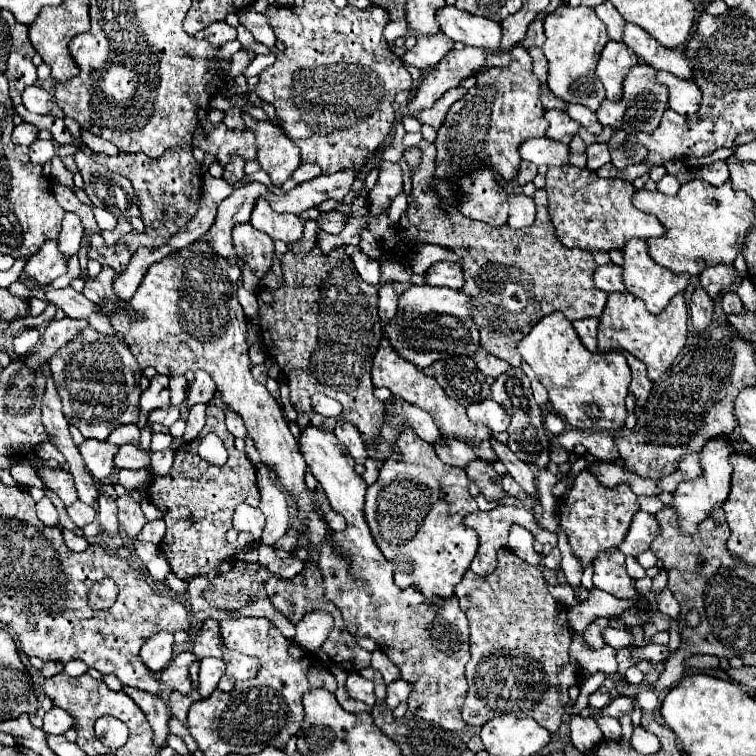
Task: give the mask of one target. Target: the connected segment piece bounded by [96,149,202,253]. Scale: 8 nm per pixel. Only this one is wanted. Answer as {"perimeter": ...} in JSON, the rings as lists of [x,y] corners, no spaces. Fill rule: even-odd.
{"perimeter":[[[172,149],[166,153],[166,157],[160,159],[150,159],[144,153],[118,153],[114,157],[108,157],[104,153],[96,155],[96,161],[106,165],[108,169],[120,173],[126,177],[138,199],[140,199],[140,213],[146,229],[142,233],[126,233],[118,239],[118,243],[126,245],[130,253],[134,253],[138,247],[162,247],[168,243],[172,235],[176,235],[198,211],[200,203],[200,187],[202,179],[198,181],[200,175],[200,163],[194,159],[192,149]]]}

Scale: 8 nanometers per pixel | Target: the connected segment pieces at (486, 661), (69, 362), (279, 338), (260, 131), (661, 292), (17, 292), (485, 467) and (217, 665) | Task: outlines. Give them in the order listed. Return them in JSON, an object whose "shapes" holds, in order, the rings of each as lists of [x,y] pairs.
{"shapes":[[[[500,549],[498,567],[494,569],[494,573],[480,577],[468,569],[462,581],[456,585],[454,595],[458,597],[460,607],[464,609],[470,621],[472,659],[466,665],[466,679],[470,689],[462,709],[464,721],[468,725],[482,727],[486,721],[494,717],[512,713],[516,717],[532,717],[550,733],[554,733],[560,727],[562,715],[570,703],[568,687],[578,683],[578,673],[576,661],[568,653],[574,631],[568,623],[566,609],[558,605],[548,593],[542,573],[536,567],[518,559],[508,549]]],[[[88,327],[48,363],[64,405],[64,417],[70,425],[80,429],[84,439],[106,441],[118,425],[138,423],[142,371],[132,353],[126,351],[128,347],[108,347],[108,343],[98,341],[98,331]]],[[[314,247],[306,257],[296,257],[288,251],[284,255],[282,271],[284,285],[276,291],[262,291],[258,295],[260,315],[254,321],[260,325],[264,351],[272,355],[280,369],[286,373],[290,385],[290,403],[298,411],[298,427],[306,429],[306,425],[316,425],[320,429],[334,429],[336,419],[322,417],[312,409],[312,395],[324,393],[340,401],[340,419],[352,421],[362,433],[362,439],[372,441],[374,437],[378,437],[386,413],[384,403],[374,397],[374,385],[370,381],[372,359],[382,339],[382,327],[378,321],[378,289],[374,285],[366,285],[366,281],[362,281],[362,277],[354,273],[354,263],[344,253],[344,247],[334,249],[330,255],[324,255],[322,251],[318,251],[318,247]]],[[[260,121],[252,129],[258,143],[258,163],[268,173],[274,187],[292,177],[302,163],[298,147],[270,121]]],[[[630,239],[626,243],[626,247],[622,249],[622,253],[624,253],[624,267],[622,267],[624,275],[622,275],[622,279],[624,279],[626,291],[632,293],[634,297],[640,297],[646,303],[646,307],[652,315],[658,315],[670,303],[670,299],[674,295],[682,293],[690,285],[690,275],[688,273],[674,275],[668,269],[664,269],[662,265],[652,261],[652,257],[648,255],[646,239]]],[[[18,281],[12,283],[10,285],[10,287],[8,288],[8,291],[12,295],[20,297],[20,298],[36,297],[41,300],[45,300],[45,293],[44,292],[37,291],[35,289],[29,289],[28,287],[26,287],[25,285],[23,285],[22,283],[18,282]]],[[[476,459],[476,461],[468,463],[468,465],[464,467],[464,471],[466,471],[468,479],[472,479],[472,481],[478,485],[480,493],[482,493],[488,501],[500,501],[500,499],[506,497],[506,493],[502,491],[502,485],[500,485],[500,477],[498,477],[498,473],[492,469],[490,463],[484,463],[484,461]]],[[[206,657],[200,661],[200,673],[198,673],[198,693],[202,697],[210,697],[214,689],[218,687],[218,681],[224,673],[224,661]]]]}

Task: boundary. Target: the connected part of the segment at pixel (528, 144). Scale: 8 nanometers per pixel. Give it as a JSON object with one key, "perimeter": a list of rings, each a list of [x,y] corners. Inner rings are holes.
{"perimeter":[[[538,137],[538,139],[524,141],[520,145],[520,155],[524,161],[530,161],[534,165],[564,167],[564,165],[568,165],[570,149],[568,149],[568,145],[554,141],[550,137]]]}

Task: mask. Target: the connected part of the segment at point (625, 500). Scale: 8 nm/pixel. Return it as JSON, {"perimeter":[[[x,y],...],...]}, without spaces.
{"perimeter":[[[584,469],[574,477],[570,491],[560,497],[558,501],[558,521],[560,529],[566,533],[568,543],[572,547],[572,555],[588,567],[598,555],[618,551],[620,543],[624,541],[632,515],[640,509],[636,495],[630,491],[628,485],[618,485],[616,489],[602,487],[596,477]]]}

